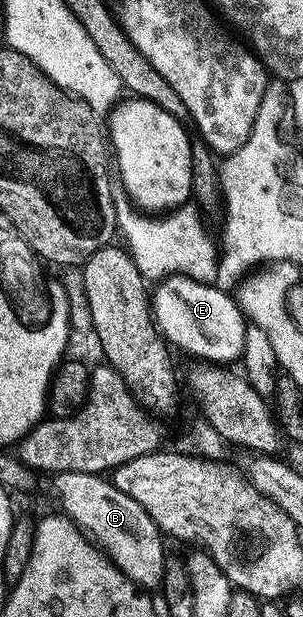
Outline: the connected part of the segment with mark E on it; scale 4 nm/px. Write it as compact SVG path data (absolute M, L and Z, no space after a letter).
M174 276L164 277L154 286L150 294L151 316L155 318L155 327L163 335L163 340L168 346L176 350L184 349L187 353L193 353L207 363L231 363L238 362L243 356L245 339L247 338L248 322L245 314L239 308L238 301L230 292L218 289L214 283L206 281L194 281L188 277Z

